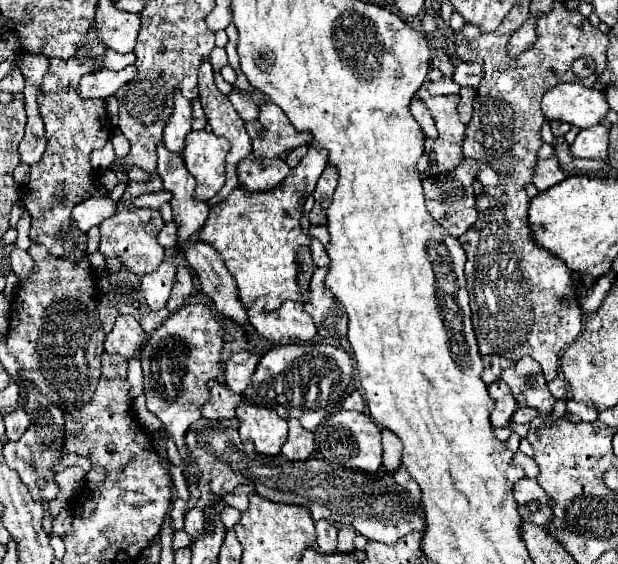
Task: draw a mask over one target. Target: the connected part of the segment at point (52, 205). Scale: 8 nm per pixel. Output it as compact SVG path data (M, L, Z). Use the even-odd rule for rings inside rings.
M92 26L86 32L82 46L78 48L78 52L72 58L68 58L68 60L50 58L48 60L48 72L44 74L42 84L38 86L38 108L40 108L40 116L42 116L44 126L46 126L46 150L44 150L40 162L30 166L30 182L26 184L26 194L22 194L22 204L26 206L26 210L32 216L32 228L30 228L32 242L46 246L52 256L70 256L76 260L80 260L86 254L86 234L72 228L70 212L78 202L88 198L88 190L94 184L92 166L90 166L90 152L94 148L102 148L110 140L110 130L106 130L106 124L108 124L106 102L100 98L82 98L78 92L80 78L84 74L92 74L94 70L102 68L100 58L104 56L104 52L108 48L104 46L104 42L100 42L98 34L100 34L98 28Z

